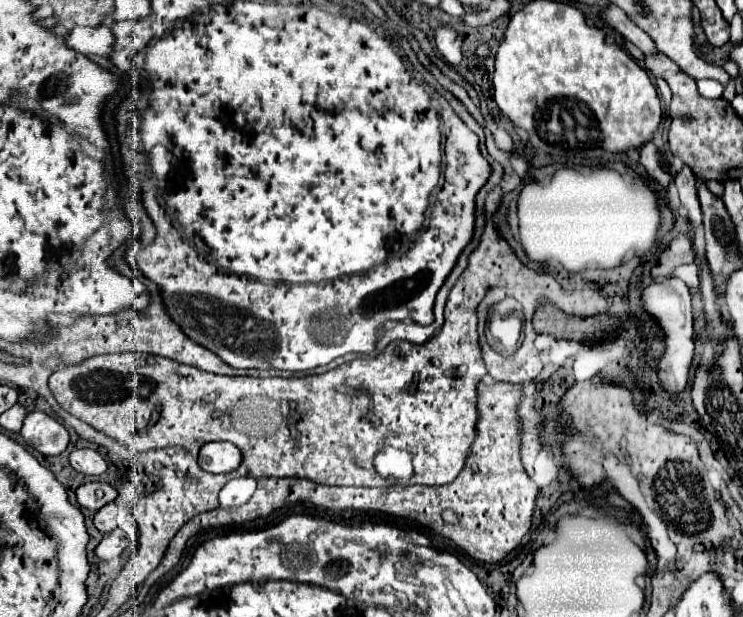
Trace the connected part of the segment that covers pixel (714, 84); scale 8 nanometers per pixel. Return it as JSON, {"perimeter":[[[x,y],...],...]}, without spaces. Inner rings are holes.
{"perimeter":[[[699,80],[699,94],[705,98],[721,98],[723,96],[723,84],[719,84],[717,80]]]}

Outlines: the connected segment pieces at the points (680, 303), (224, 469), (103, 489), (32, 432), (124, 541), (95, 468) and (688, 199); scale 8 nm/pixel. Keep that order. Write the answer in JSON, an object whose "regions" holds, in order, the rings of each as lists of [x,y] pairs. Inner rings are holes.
{"regions":[[[[675,276],[663,278],[655,284],[651,284],[649,288],[645,288],[643,304],[645,304],[647,312],[655,316],[655,320],[659,322],[659,326],[667,334],[667,338],[663,340],[665,354],[659,360],[659,380],[667,392],[671,392],[671,394],[681,392],[689,380],[689,368],[693,362],[693,346],[695,346],[693,344],[693,318],[691,318],[689,288],[685,286],[685,282],[681,282]]],[[[209,442],[199,452],[199,466],[211,474],[227,474],[239,468],[243,456],[231,442]]],[[[89,482],[77,488],[77,502],[81,508],[87,508],[91,512],[97,512],[105,504],[113,502],[117,498],[115,488],[103,482]]],[[[29,412],[25,416],[21,436],[29,448],[43,456],[57,456],[69,444],[67,428],[45,412]]],[[[113,530],[113,532],[109,532],[109,534],[105,534],[103,536],[103,540],[101,540],[101,544],[97,546],[97,550],[95,550],[95,554],[101,558],[101,560],[111,560],[111,558],[115,558],[115,556],[121,556],[121,552],[129,546],[129,538],[127,538],[127,534],[123,532],[123,530]]],[[[75,448],[69,454],[69,462],[77,472],[89,474],[89,476],[99,476],[107,470],[105,458],[93,448]]],[[[683,166],[681,172],[675,176],[675,186],[679,190],[679,198],[683,206],[687,208],[687,218],[695,224],[701,222],[701,206],[697,198],[697,176],[689,170],[689,166]]]]}

